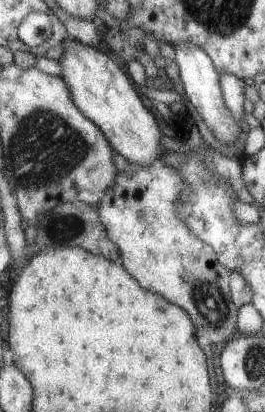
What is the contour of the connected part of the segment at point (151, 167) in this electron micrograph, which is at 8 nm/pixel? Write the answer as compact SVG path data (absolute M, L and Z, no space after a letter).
M128 161L126 170L117 172L114 184L106 189L94 209L97 209L105 233L120 251L118 264L137 279L142 290L158 293L166 301L184 309L197 326L202 345L214 352L240 333L237 327L238 305L234 305L234 293L230 293L230 269L225 269L217 261L216 251L194 237L177 216L176 204L185 192L186 183L172 167L159 162L138 165Z

